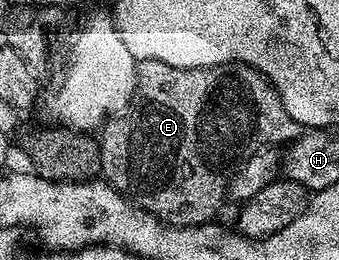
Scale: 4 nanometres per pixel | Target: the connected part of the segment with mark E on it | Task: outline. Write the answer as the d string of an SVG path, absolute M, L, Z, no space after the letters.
M141 60L136 66L136 92L132 95L130 107L120 119L105 123L98 136L101 156L100 171L103 179L111 184L121 196L128 197L137 208L151 212L165 224L173 224L179 228L194 228L215 221L216 211L224 204L224 196L226 200L229 195L233 176L251 156L271 149L273 146L280 146L276 144L287 145L302 135L302 125L294 118L290 118L275 86L261 72L247 68L245 64L219 64L213 68L175 68L174 66L166 66L166 62Z

